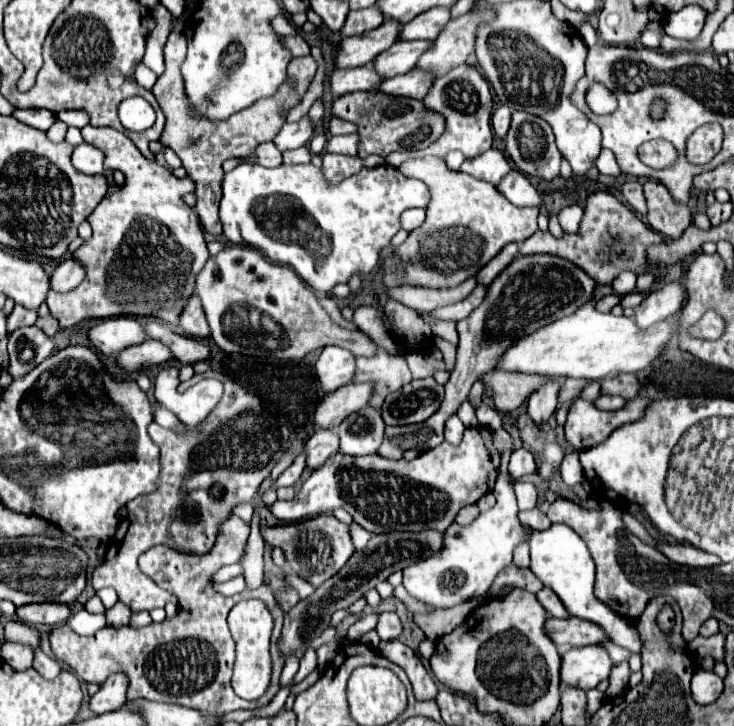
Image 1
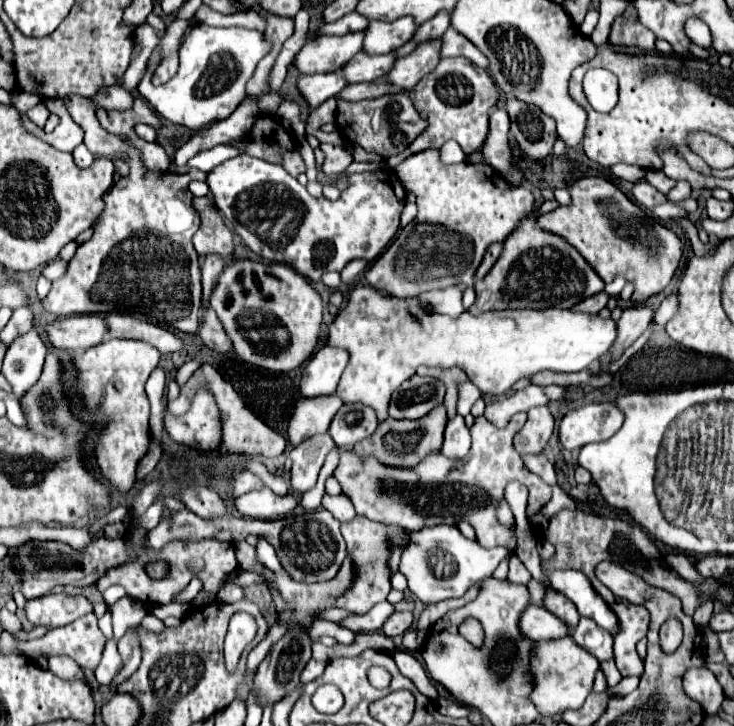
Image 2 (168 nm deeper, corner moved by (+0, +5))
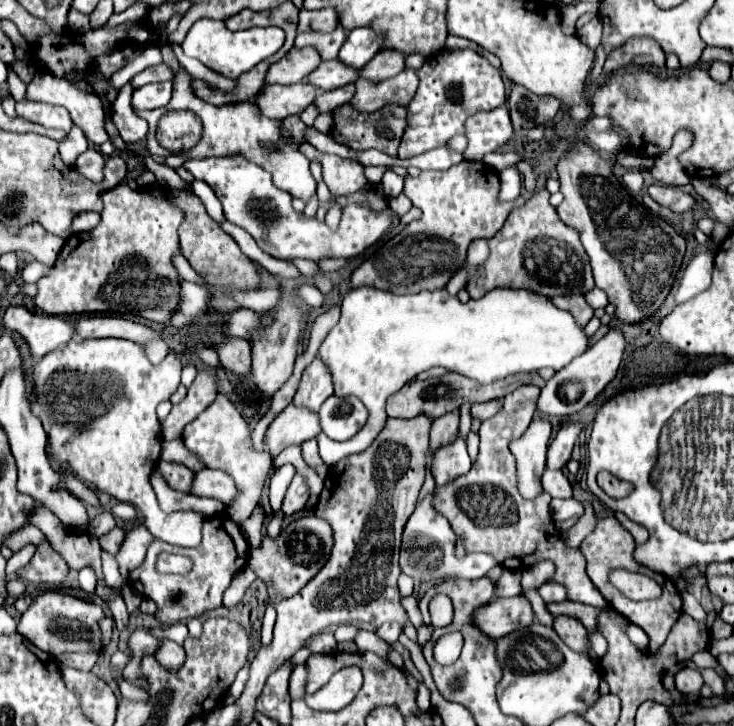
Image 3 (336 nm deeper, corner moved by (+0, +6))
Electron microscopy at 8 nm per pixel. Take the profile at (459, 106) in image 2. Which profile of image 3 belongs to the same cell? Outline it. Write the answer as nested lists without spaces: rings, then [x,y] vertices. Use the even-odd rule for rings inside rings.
[[[441,50],[431,54],[417,74],[419,88],[407,108],[407,128],[399,146],[401,160],[409,160],[443,146],[453,136],[465,134],[467,118],[505,104],[501,72],[475,50]]]

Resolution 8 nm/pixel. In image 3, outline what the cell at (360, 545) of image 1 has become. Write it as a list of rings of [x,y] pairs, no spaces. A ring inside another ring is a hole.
[[[297,472],[295,478],[293,478],[293,482],[291,482],[291,486],[289,486],[289,490],[287,490],[287,494],[285,494],[285,500],[283,500],[283,512],[285,512],[285,516],[291,516],[291,514],[303,510],[307,498],[309,498],[307,478],[301,472]]]

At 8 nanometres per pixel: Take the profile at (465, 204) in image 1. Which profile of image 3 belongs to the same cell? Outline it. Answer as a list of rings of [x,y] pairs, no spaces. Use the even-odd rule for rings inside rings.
[[[463,160],[449,170],[421,170],[419,176],[405,176],[405,196],[421,208],[421,218],[407,224],[395,238],[385,242],[377,254],[373,254],[369,260],[365,260],[351,276],[351,284],[357,286],[375,286],[381,290],[397,292],[397,294],[409,294],[409,292],[421,292],[421,290],[443,290],[451,276],[465,266],[467,262],[467,248],[477,238],[493,238],[509,212],[513,208],[519,208],[525,204],[523,196],[511,202],[499,202],[499,176],[497,170],[491,168],[485,162],[471,162]]]

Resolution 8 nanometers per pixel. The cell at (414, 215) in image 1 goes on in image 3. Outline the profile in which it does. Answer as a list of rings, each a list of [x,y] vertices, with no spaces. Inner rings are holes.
[[[401,192],[398,196],[389,200],[391,209],[401,218],[412,207],[412,202]]]

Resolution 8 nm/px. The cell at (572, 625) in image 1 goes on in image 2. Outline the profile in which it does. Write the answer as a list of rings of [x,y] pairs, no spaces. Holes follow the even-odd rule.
[[[529,605],[529,609],[525,609],[525,613],[521,613],[521,631],[525,633],[525,637],[529,637],[531,641],[539,641],[539,639],[557,639],[557,637],[565,637],[569,635],[569,627],[559,621],[553,613],[549,613],[543,605]]]

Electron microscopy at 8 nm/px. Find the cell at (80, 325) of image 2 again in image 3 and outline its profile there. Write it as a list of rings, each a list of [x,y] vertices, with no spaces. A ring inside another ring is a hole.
[[[9,306],[3,328],[19,332],[29,342],[31,354],[37,358],[53,352],[59,346],[65,346],[77,334],[73,320],[31,312],[25,306]]]

